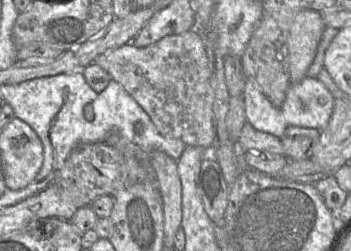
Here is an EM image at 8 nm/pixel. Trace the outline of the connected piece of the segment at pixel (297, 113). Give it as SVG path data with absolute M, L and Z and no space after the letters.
M305 76L300 82L290 84L281 107L274 107L253 79L246 79L243 89L246 121L260 132L280 138L287 127L298 126L323 130L332 115L334 98L330 91L316 78Z

